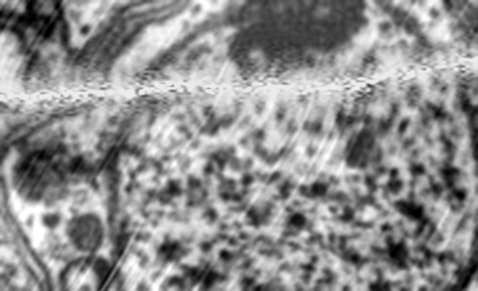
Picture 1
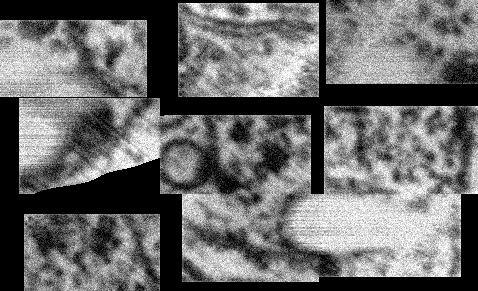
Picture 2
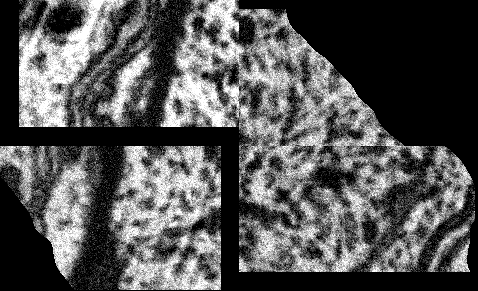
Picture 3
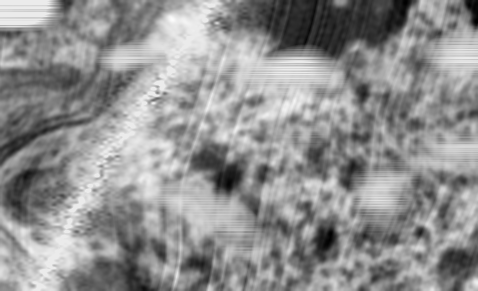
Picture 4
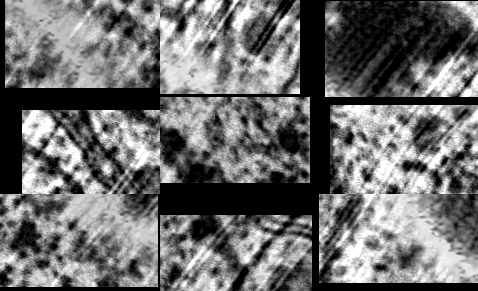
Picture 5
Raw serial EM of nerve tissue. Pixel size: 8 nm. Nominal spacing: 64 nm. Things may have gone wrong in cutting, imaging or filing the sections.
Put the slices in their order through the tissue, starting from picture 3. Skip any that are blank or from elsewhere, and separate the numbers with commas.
3, 1, 2, 4, 5

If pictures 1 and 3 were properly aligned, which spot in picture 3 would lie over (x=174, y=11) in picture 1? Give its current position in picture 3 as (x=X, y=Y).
(x=50, y=162)

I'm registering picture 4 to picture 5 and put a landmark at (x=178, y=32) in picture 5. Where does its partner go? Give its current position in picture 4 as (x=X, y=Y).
(x=169, y=205)

